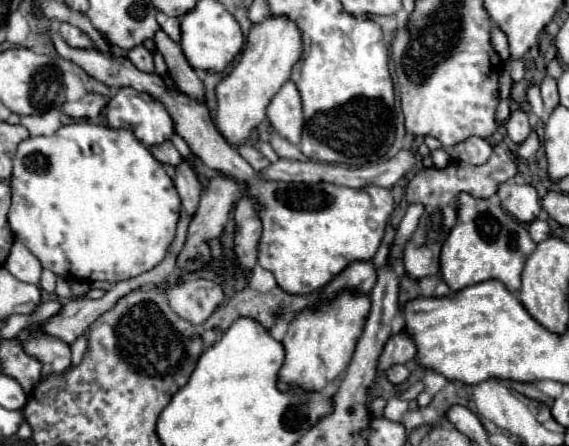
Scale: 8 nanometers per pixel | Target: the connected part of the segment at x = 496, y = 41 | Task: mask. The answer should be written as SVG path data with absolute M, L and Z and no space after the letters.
M492 26L492 30L490 30L490 44L492 44L492 48L498 52L498 56L502 60L508 60L508 56L510 56L510 52L508 52L508 38L496 26Z

